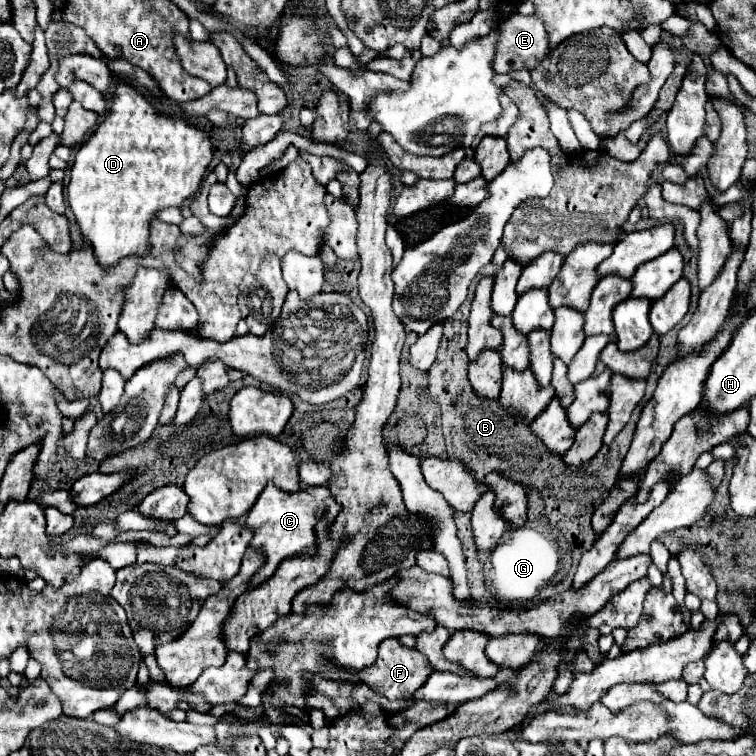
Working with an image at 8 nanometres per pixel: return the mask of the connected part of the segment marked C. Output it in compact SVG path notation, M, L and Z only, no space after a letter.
M270 482L270 486L266 486L262 490L262 494L258 496L254 508L246 514L246 520L244 520L244 524L254 532L250 548L252 550L262 550L264 556L266 556L262 568L250 580L250 588L258 588L262 582L266 582L285 558L303 555L311 556L316 553L315 526L316 522L324 516L324 512L328 512L332 520L340 512L340 506L336 504L336 500L328 492L328 488L316 486L316 488L298 490L298 492L292 494L292 492L278 490Z

